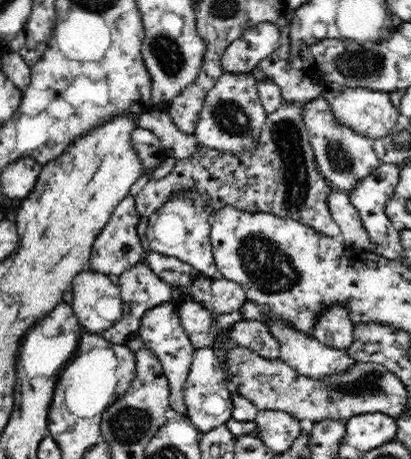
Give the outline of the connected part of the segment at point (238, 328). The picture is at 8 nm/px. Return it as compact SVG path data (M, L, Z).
M238 321L233 328L229 329L227 338L266 359L280 358L278 340L271 335L268 326L260 321Z

